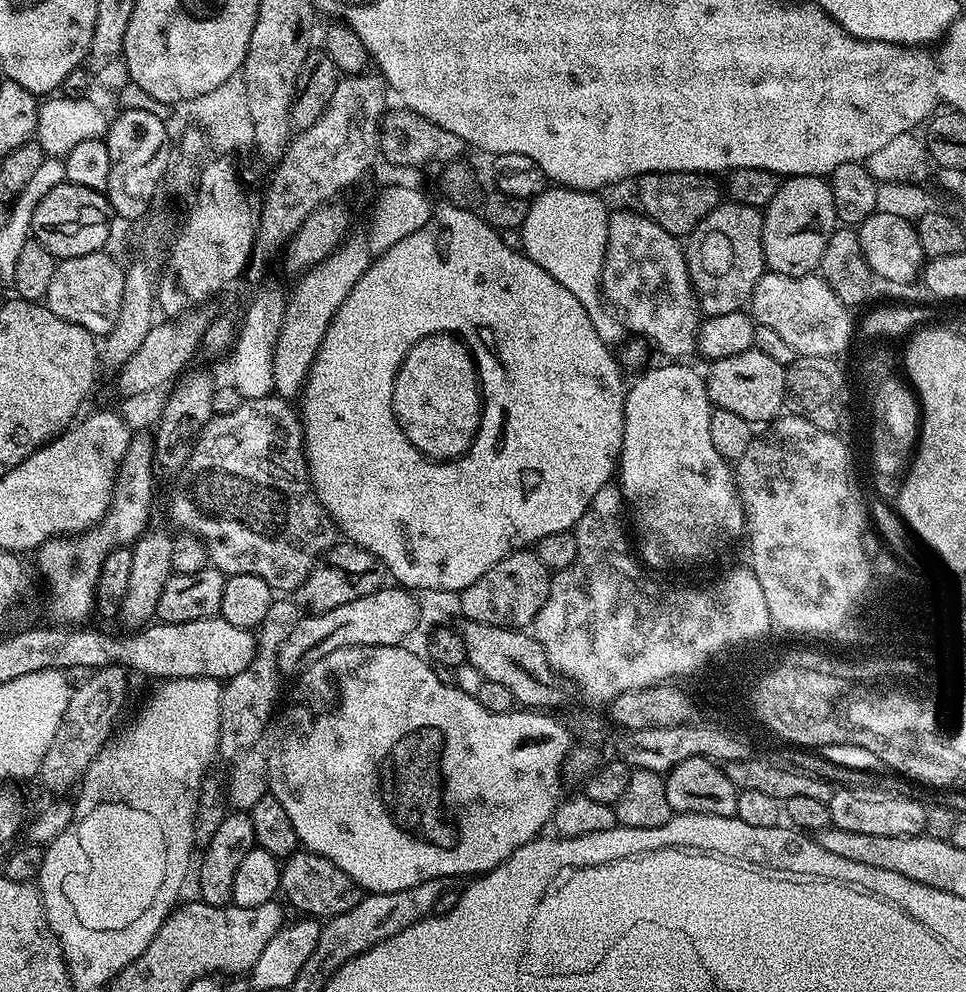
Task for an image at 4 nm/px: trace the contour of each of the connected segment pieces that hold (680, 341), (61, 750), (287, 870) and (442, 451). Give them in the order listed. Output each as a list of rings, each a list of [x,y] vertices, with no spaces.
[[[613,211],[608,217],[608,241],[600,275],[601,293],[607,307],[619,317],[627,331],[629,328],[649,345],[652,343],[654,347],[661,348],[668,355],[665,357],[688,358],[684,356],[696,352],[696,333],[700,330],[702,313],[689,280],[685,245],[677,237],[662,230],[662,226],[636,212]]]
[[[112,663],[95,669],[89,676],[91,677],[88,680],[69,693],[65,713],[58,722],[57,733],[42,758],[38,780],[41,780],[46,789],[56,792],[52,794],[67,793],[64,791],[72,786],[74,788],[83,779],[89,765],[111,737],[114,719],[124,704],[128,670],[122,664]]]
[[[298,850],[287,857],[280,869],[280,891],[281,897],[285,897],[287,902],[305,917],[315,920],[329,920],[338,917],[340,914],[346,914],[362,898],[362,890],[357,887],[347,874],[333,864],[328,859],[316,856],[307,850]]]
[[[424,340],[424,344],[420,344],[420,348],[409,348],[404,354],[404,361],[400,364],[400,369],[396,371],[396,376],[400,380],[400,384],[392,384],[392,415],[394,423],[404,431],[404,436],[421,456],[428,457],[433,462],[447,462],[460,457],[460,448],[464,448],[464,444],[468,444],[468,436],[472,436],[472,428],[476,428],[476,384],[472,384],[472,364],[468,364],[468,356],[464,356],[464,348],[460,348],[460,344],[452,344],[452,340]]]

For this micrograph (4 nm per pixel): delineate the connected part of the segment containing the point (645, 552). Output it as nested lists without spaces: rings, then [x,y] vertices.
[[[664,362],[661,368],[652,368],[644,372],[636,381],[631,381],[624,397],[624,437],[622,438],[622,450],[618,461],[618,489],[623,501],[632,507],[632,518],[636,522],[636,532],[640,536],[640,552],[638,556],[649,569],[668,568],[673,564],[676,568],[684,568],[687,564],[704,564],[712,560],[727,544],[732,544],[736,539],[743,537],[746,532],[744,523],[744,508],[740,504],[740,493],[736,490],[733,469],[729,461],[714,448],[711,440],[710,424],[713,422],[714,406],[708,400],[708,385],[705,377],[700,376],[692,368],[687,368],[684,362]]]

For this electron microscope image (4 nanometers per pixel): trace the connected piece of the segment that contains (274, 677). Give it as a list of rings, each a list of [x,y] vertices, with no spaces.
[[[256,654],[250,665],[242,670],[241,674],[232,676],[231,679],[225,681],[225,684],[221,687],[219,702],[220,736],[217,747],[225,752],[225,758],[234,760],[247,750],[255,747],[258,742],[257,739],[259,737],[261,739],[265,735],[276,708],[274,702],[278,696],[278,678],[280,679],[280,674],[276,667],[276,656],[268,656],[268,654],[262,656]]]

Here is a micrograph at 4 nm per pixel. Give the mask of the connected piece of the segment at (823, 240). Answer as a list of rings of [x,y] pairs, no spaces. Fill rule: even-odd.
[[[818,176],[787,177],[762,213],[761,242],[767,267],[787,276],[815,273],[820,266],[822,250],[826,250],[826,244],[838,227],[831,183]]]

